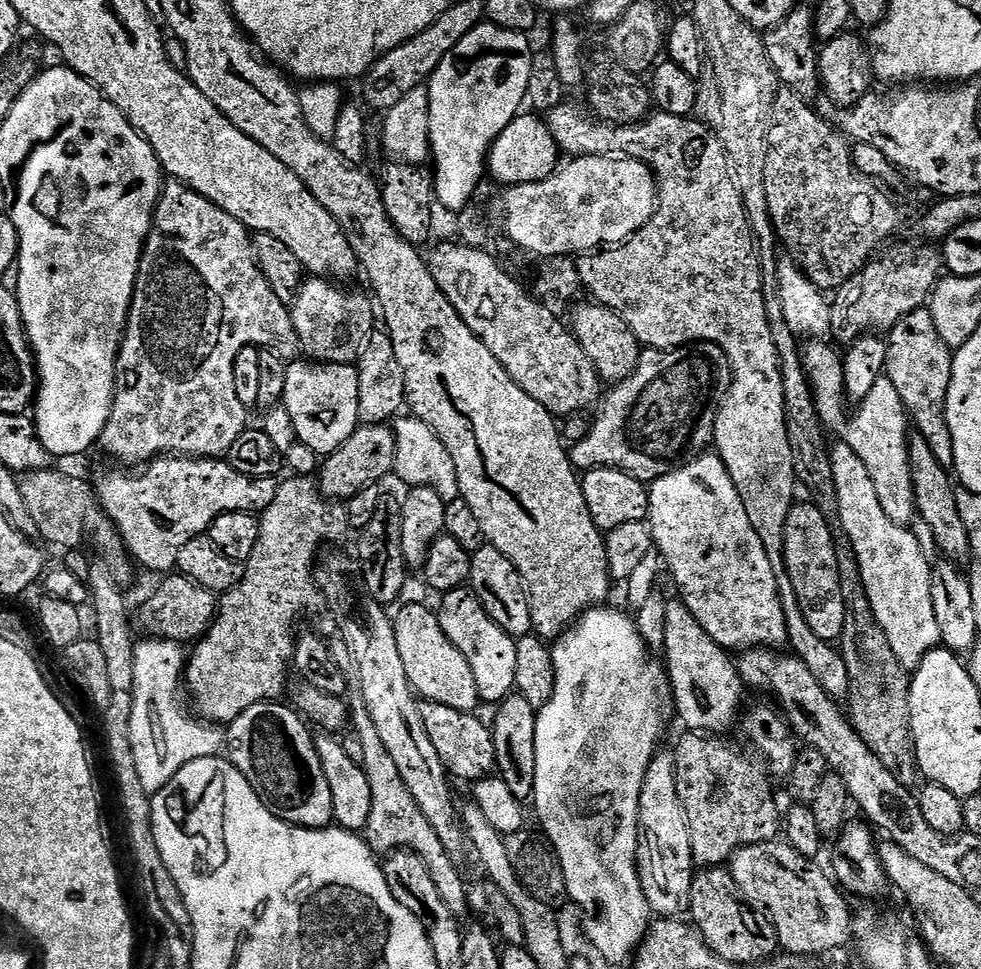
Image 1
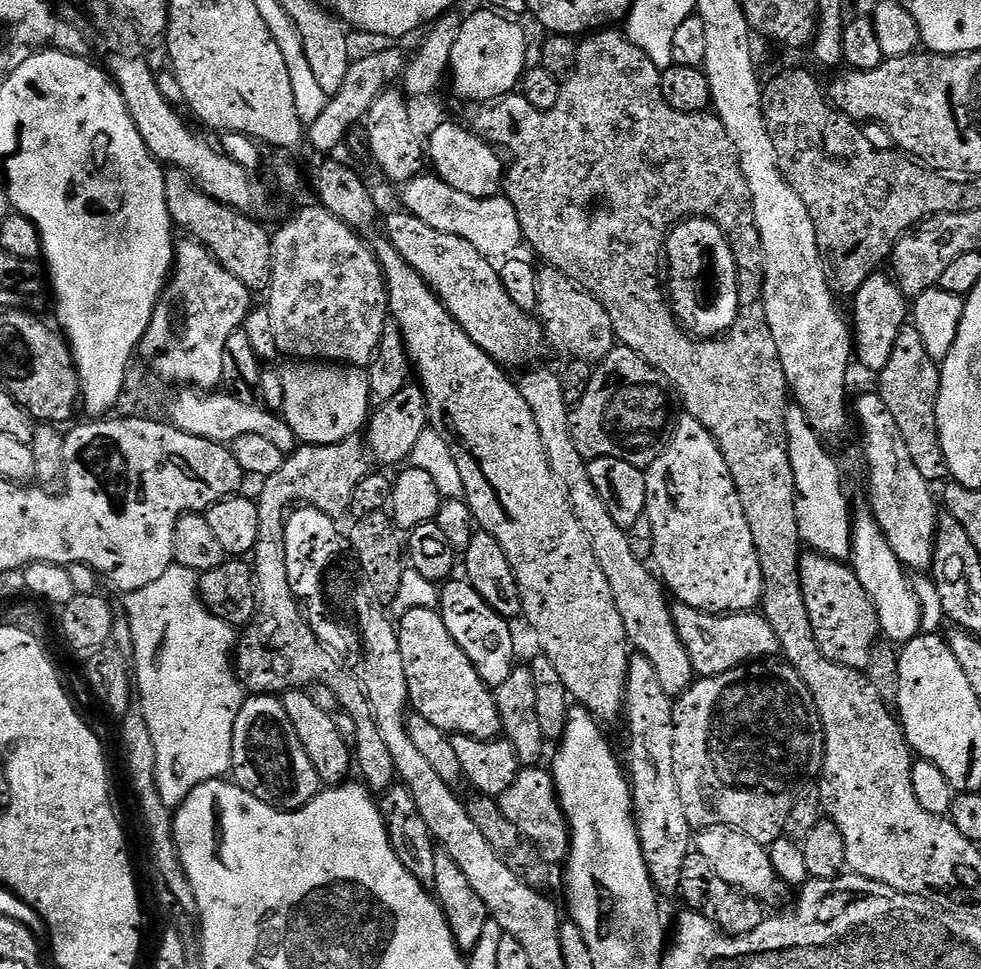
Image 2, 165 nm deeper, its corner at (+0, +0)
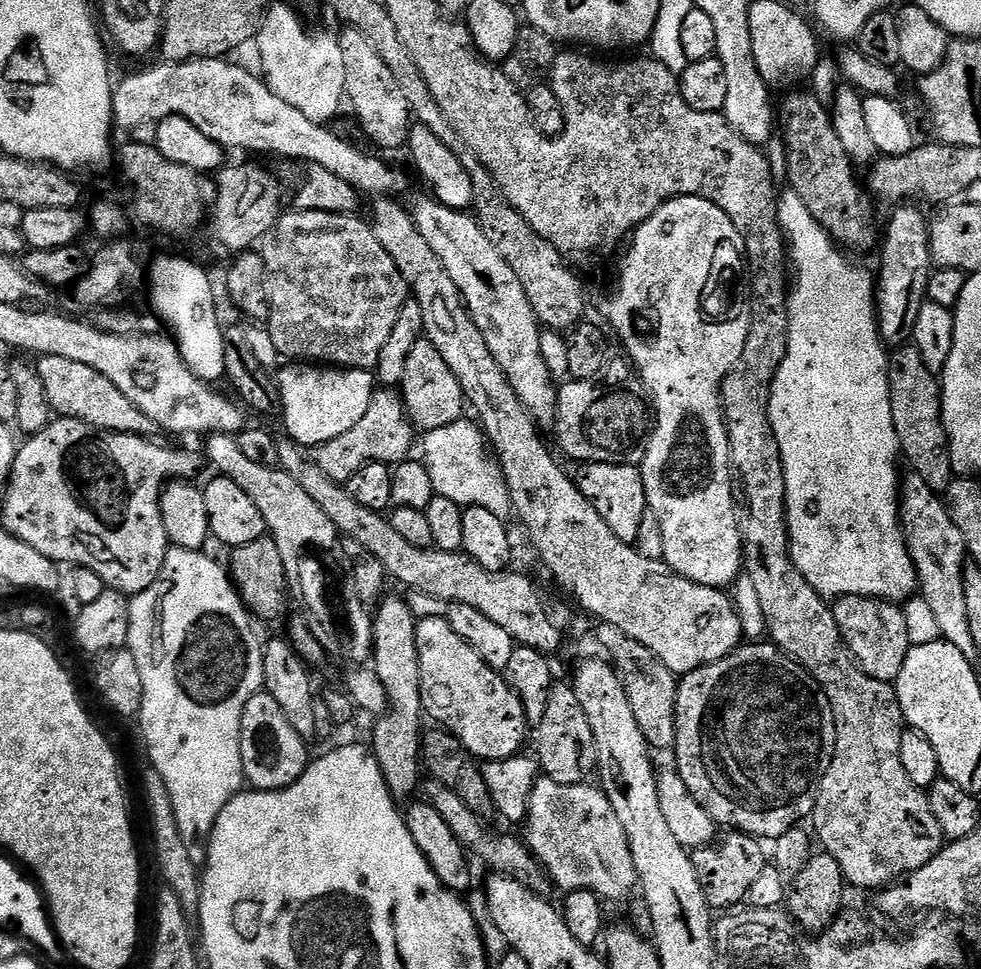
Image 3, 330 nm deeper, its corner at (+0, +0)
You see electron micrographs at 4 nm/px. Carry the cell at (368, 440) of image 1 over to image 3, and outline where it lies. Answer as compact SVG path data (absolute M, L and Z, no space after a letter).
M427 338L414 342L414 347L410 349L410 354L406 357L406 370L402 370L402 382L398 385L398 391L404 397L404 409L408 412L408 419L417 429L424 432L442 430L442 426L450 426L465 415L466 401L462 386L458 378L450 374L450 366L442 362L442 354L434 350L434 346Z

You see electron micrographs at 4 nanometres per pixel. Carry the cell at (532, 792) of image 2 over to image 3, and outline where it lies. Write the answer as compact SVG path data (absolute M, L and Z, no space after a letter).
M541 775L530 794L528 818L523 825L522 836L530 851L535 854L536 861L544 867L549 881L555 887L557 884L564 888L565 893L589 888L601 901L609 902L608 900L624 900L632 891L637 891L640 878L630 854L626 830L622 830L622 822L618 822L618 814L614 814L610 798L606 798L606 794L595 783L563 784Z

